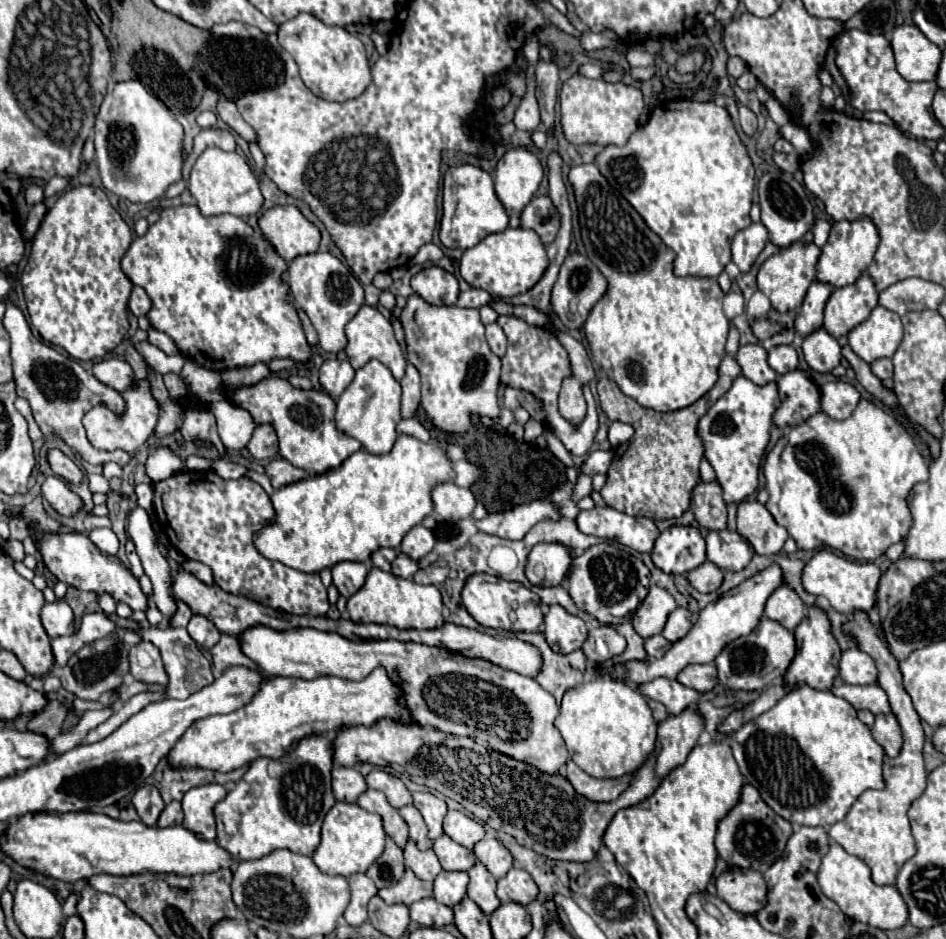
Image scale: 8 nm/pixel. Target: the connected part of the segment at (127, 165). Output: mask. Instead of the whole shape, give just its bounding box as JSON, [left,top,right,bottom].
[96,80,182,204]

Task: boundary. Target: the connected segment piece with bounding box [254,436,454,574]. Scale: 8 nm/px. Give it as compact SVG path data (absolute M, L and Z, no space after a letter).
M398 436L394 448L388 454L374 456L370 452L358 450L340 468L328 470L326 474L312 476L288 486L274 490L270 496L274 518L268 520L256 534L254 546L268 560L278 560L290 568L306 574L318 574L338 562L368 562L372 552L378 548L398 548L404 536L420 524L428 514L432 514L430 490L436 484L454 480L452 462L446 458L442 448L434 442L420 442L412 436Z

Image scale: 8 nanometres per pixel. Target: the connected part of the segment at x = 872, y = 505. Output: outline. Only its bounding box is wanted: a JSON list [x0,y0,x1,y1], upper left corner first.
[762,400,928,562]

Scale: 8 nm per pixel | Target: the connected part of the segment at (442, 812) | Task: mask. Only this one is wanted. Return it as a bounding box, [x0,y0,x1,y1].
[412,792,446,840]

